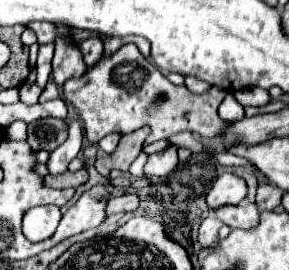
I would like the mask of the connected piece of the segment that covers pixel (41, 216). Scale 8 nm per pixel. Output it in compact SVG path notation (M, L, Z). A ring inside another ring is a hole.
M42 205L42 207L34 207L24 215L24 235L28 241L44 241L50 235L54 235L58 223L60 223L60 209L56 205Z

